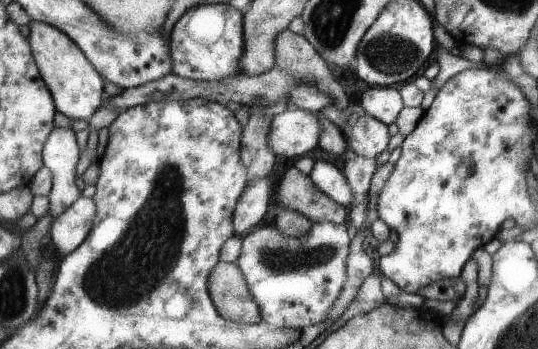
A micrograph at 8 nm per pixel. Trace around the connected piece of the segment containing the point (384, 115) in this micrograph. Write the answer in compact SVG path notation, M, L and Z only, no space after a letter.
M368 87L361 94L359 105L368 116L388 125L402 110L403 102L397 87Z

